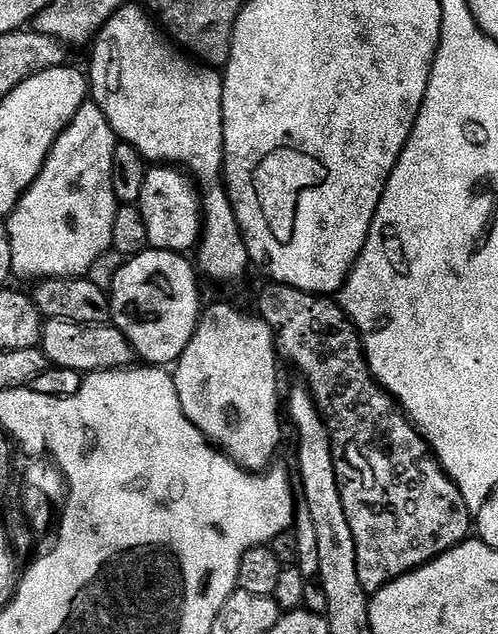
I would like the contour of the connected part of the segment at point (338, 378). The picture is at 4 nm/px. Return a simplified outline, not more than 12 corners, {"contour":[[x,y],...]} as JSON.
{"contour":[[332,297],[256,309],[333,442],[366,595],[471,512]]}

